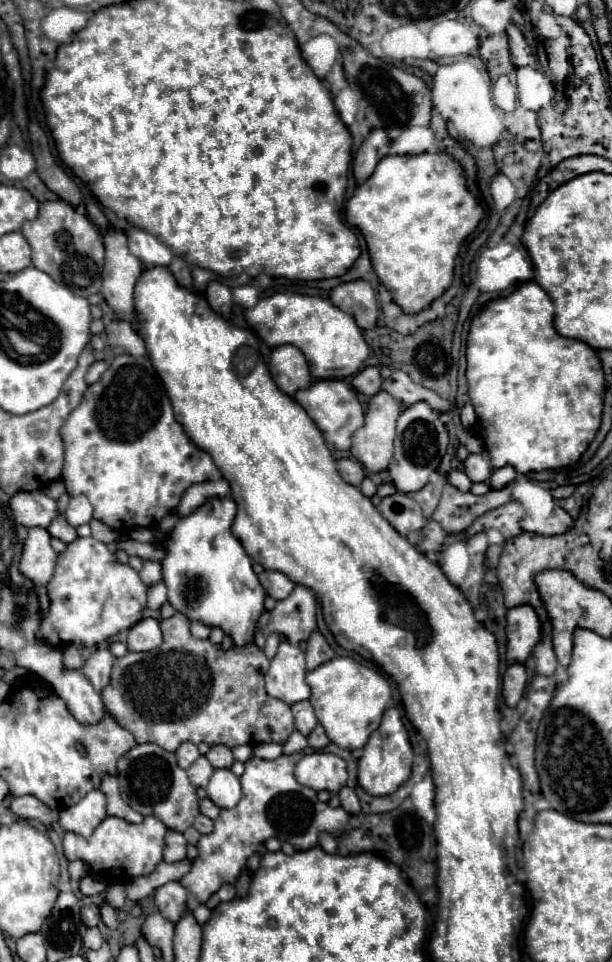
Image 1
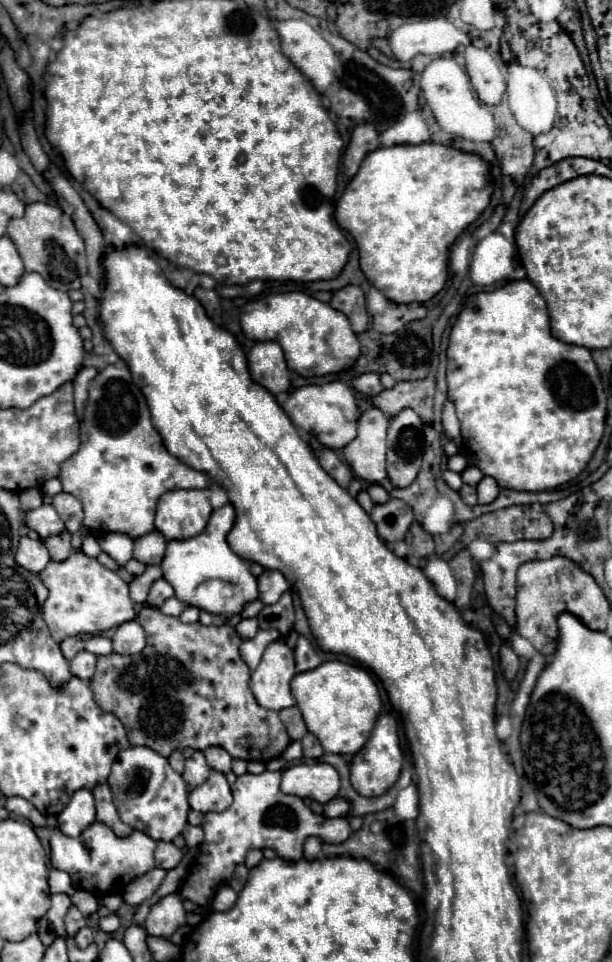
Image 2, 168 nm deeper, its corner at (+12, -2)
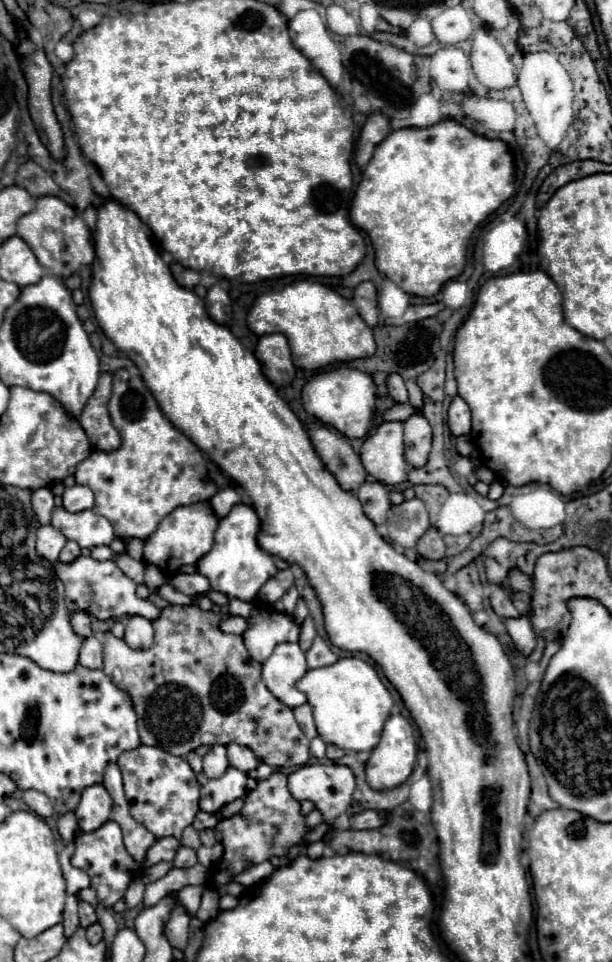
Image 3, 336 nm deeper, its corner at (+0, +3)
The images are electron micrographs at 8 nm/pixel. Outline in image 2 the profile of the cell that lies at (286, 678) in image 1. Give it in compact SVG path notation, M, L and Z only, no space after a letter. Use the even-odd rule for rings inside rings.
M272 642L252 672L250 688L260 706L268 710L282 710L294 706L290 682L296 674L294 654L284 642Z

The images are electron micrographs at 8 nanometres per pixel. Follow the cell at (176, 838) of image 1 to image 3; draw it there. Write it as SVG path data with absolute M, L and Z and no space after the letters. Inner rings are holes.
M180 847L174 857L174 867L192 867L196 863L196 851L190 847Z

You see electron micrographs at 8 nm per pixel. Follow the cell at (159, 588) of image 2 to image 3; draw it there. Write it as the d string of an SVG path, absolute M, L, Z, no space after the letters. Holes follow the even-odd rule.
M176 573L170 577L170 583L176 591L184 593L184 595L198 595L204 591L210 591L210 583L206 577L202 577L200 573L192 573L192 575L184 575L184 573Z

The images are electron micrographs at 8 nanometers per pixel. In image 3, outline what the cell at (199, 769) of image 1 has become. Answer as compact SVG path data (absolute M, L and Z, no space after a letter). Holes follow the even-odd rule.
M214 745L210 751L204 755L204 775L208 779L220 777L228 769L228 759L226 759L226 747L224 745Z

